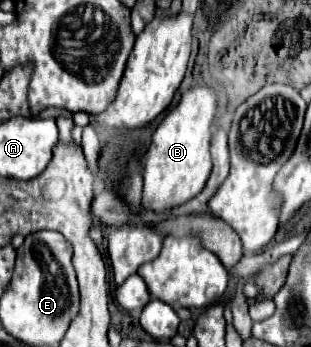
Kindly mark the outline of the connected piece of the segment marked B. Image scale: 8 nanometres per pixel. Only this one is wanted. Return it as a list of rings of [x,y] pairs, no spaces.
[[[207,85],[191,87],[183,93],[179,105],[165,115],[155,129],[143,167],[143,205],[155,213],[179,207],[201,193],[211,173],[211,139],[217,115],[217,91]]]

